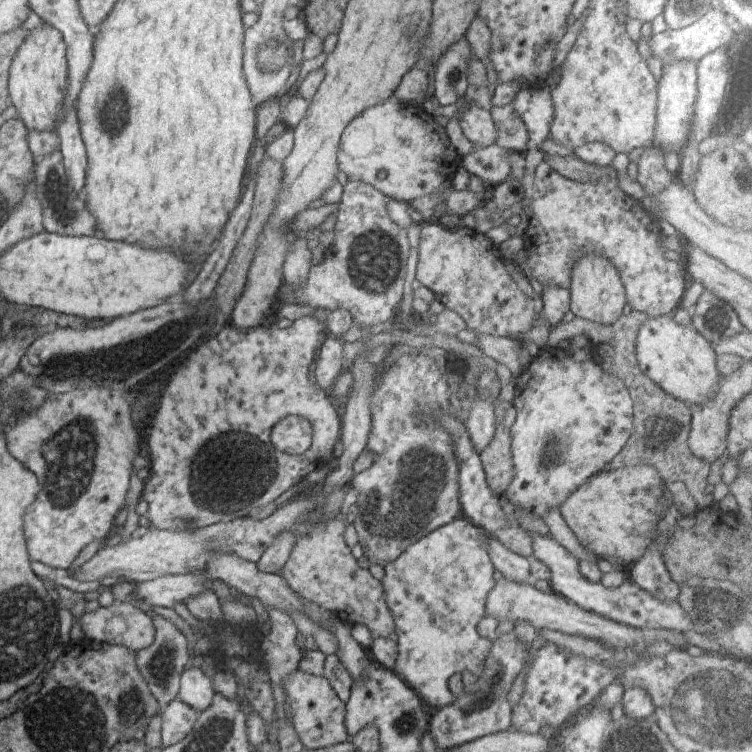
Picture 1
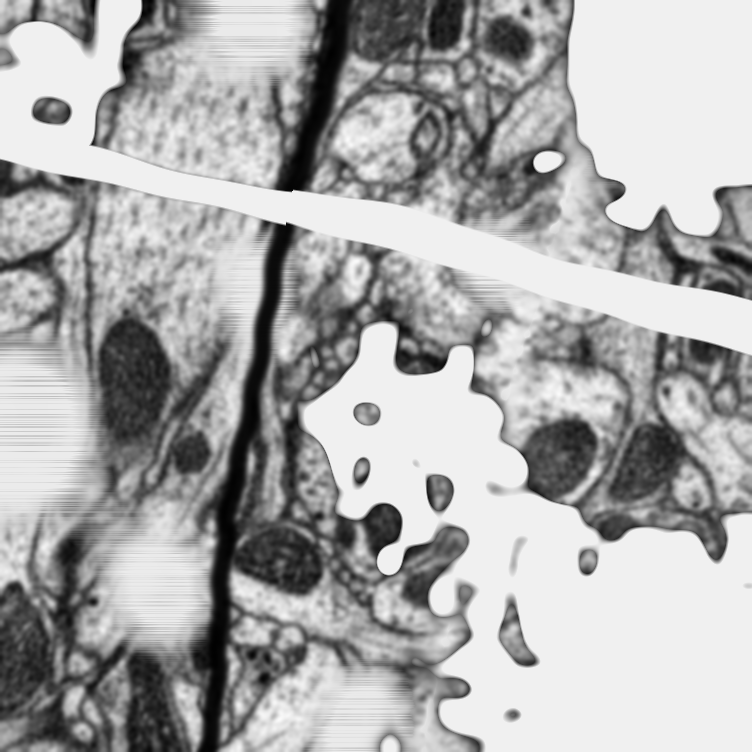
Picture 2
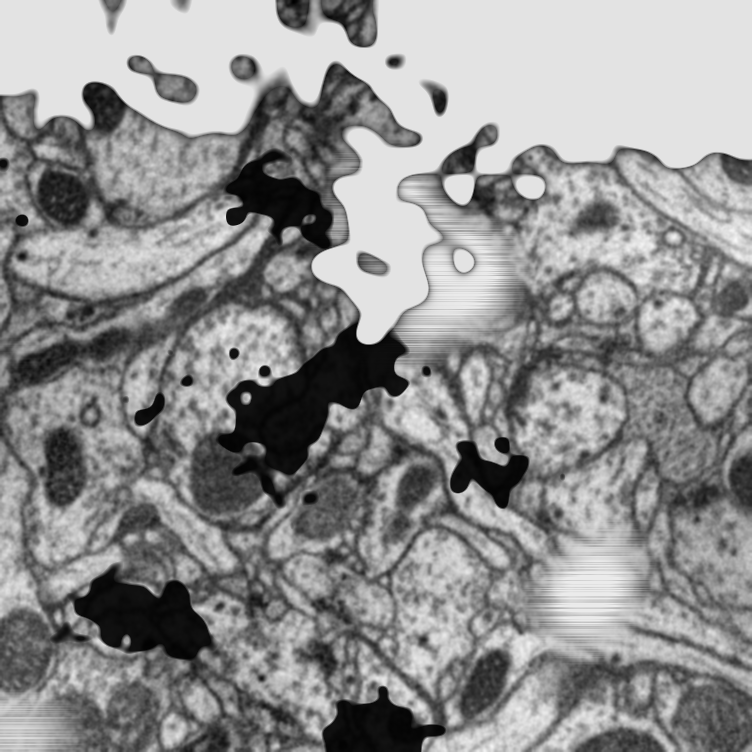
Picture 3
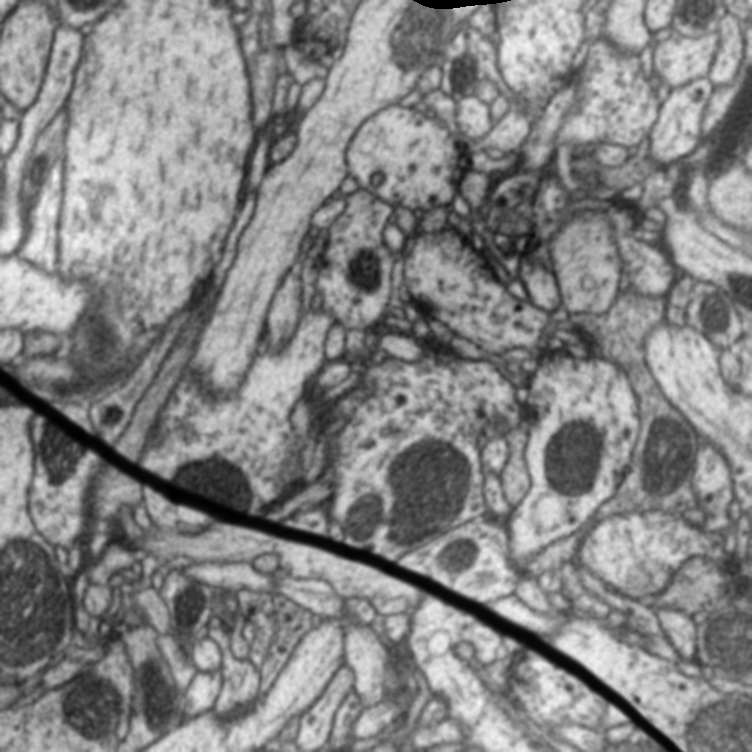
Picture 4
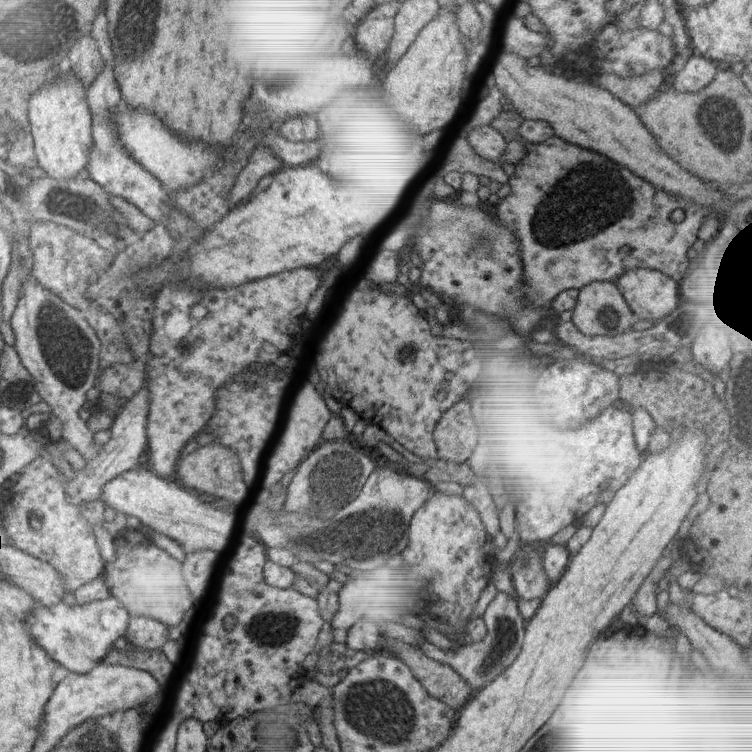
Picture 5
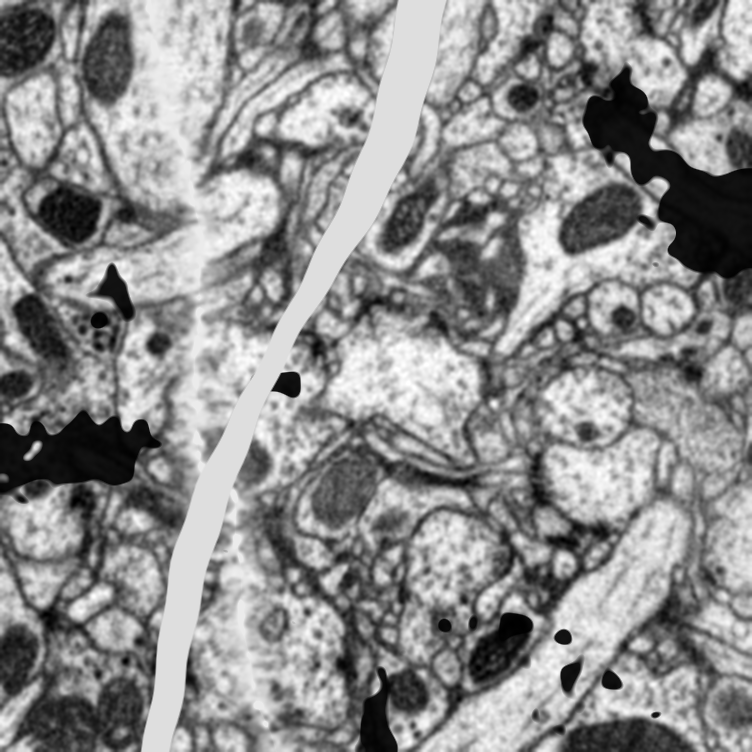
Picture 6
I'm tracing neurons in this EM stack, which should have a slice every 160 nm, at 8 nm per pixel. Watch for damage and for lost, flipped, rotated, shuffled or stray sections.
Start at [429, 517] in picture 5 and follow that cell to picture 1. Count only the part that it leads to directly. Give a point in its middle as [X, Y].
[438, 590]

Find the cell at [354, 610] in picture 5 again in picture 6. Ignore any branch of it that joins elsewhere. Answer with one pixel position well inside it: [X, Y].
[384, 567]

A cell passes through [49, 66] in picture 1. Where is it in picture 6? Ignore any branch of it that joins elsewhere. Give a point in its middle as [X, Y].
[32, 119]

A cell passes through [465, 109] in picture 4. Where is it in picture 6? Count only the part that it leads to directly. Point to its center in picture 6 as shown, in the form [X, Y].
[520, 142]

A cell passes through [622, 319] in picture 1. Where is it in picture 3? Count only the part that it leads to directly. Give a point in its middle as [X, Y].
[657, 400]

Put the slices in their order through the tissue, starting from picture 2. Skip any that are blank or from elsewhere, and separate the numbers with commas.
2, 4, 1, 3, 6, 5

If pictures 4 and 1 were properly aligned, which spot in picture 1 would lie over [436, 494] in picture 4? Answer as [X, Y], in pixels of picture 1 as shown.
[425, 492]

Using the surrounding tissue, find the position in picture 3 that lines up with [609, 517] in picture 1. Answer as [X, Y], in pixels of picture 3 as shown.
[601, 517]

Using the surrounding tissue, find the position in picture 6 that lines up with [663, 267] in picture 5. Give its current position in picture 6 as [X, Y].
[677, 271]

